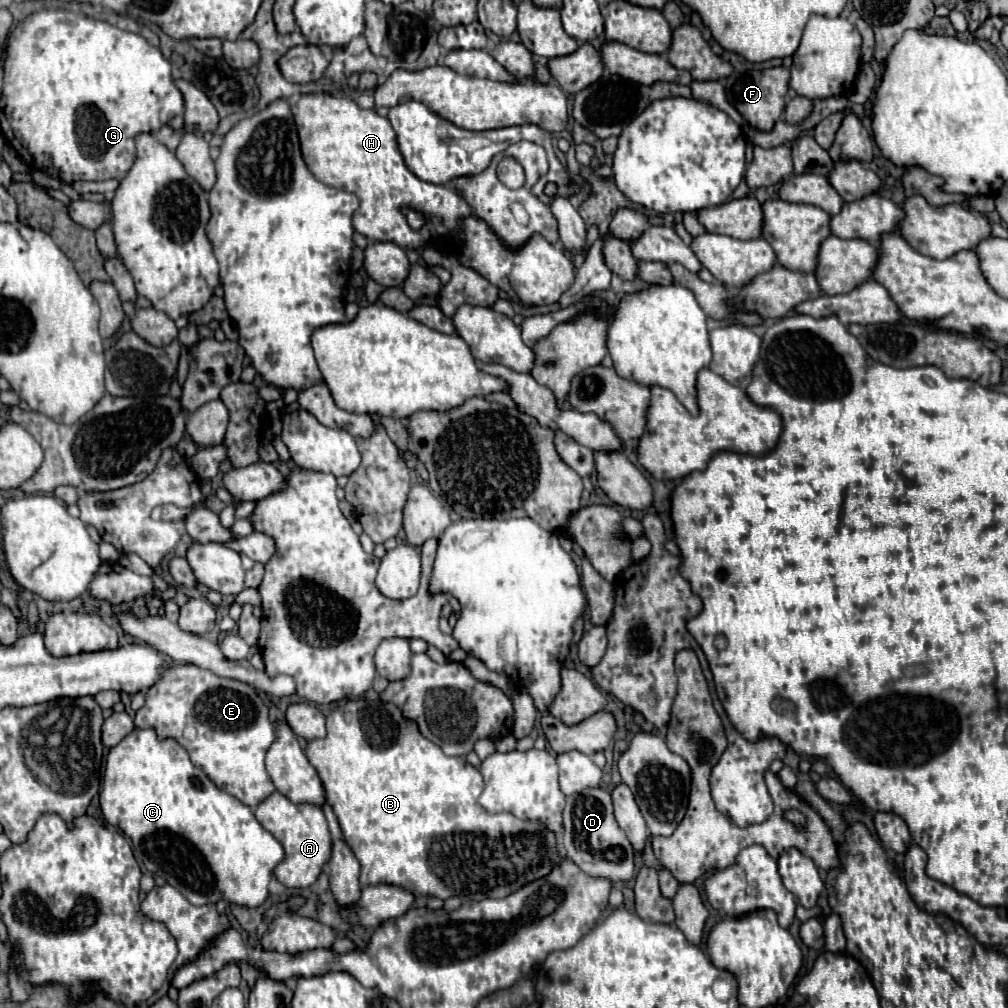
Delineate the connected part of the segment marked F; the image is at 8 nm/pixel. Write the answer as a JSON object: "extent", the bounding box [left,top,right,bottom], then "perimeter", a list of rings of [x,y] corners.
{"extent":[724,66,790,130],"perimeter":[[[784,66],[770,68],[770,70],[756,70],[756,72],[746,72],[738,74],[734,72],[724,80],[726,94],[730,104],[744,116],[744,120],[758,130],[772,130],[774,124],[780,120],[784,112],[784,96],[788,92],[788,80],[790,80],[790,70]]]}

